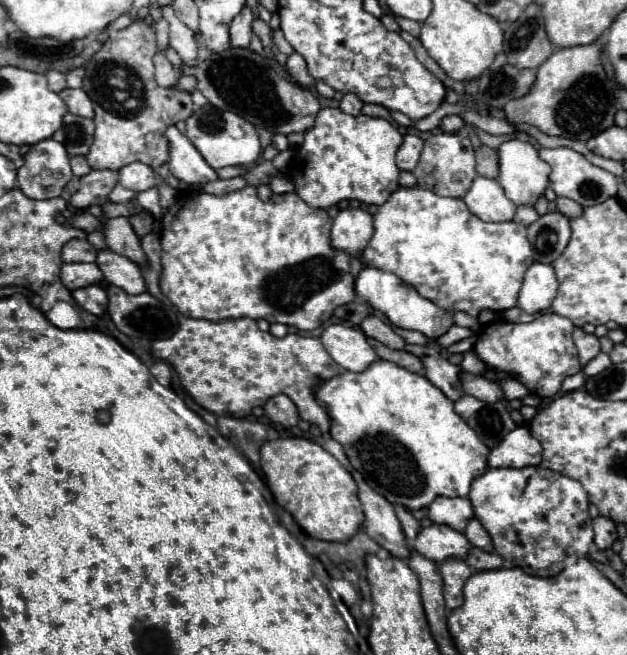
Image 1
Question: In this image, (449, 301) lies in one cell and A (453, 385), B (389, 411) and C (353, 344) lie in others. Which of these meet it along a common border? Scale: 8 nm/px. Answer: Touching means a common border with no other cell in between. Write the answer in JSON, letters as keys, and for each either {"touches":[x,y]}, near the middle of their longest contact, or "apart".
{"A":"apart","B":"apart","C":"apart"}

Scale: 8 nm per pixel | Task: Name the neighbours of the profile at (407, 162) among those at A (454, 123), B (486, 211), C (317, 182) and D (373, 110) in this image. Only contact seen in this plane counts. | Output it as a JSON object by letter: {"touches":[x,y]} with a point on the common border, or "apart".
{"A":"apart","B":"apart","C":{"touches":[396,154]},"D":"apart"}

